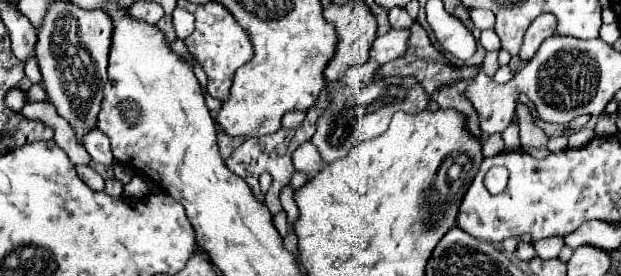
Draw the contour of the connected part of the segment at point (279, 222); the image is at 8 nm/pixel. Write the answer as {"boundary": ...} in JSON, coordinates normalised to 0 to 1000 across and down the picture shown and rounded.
{"boundary":[[[457,764],[440,779],[440,808],[449,848],[457,862],[469,833],[470,822],[462,804],[462,786],[459,772],[459,786],[454,786]]]}

